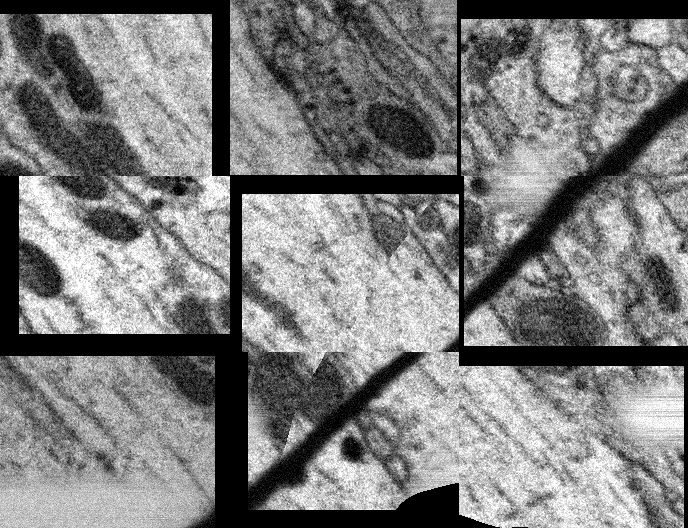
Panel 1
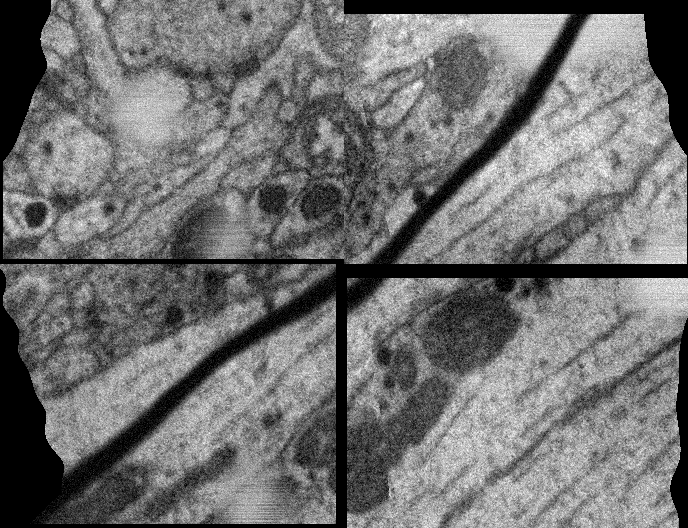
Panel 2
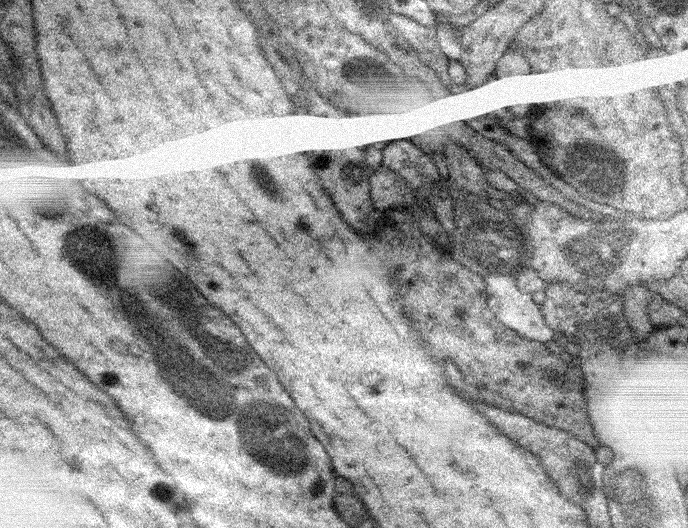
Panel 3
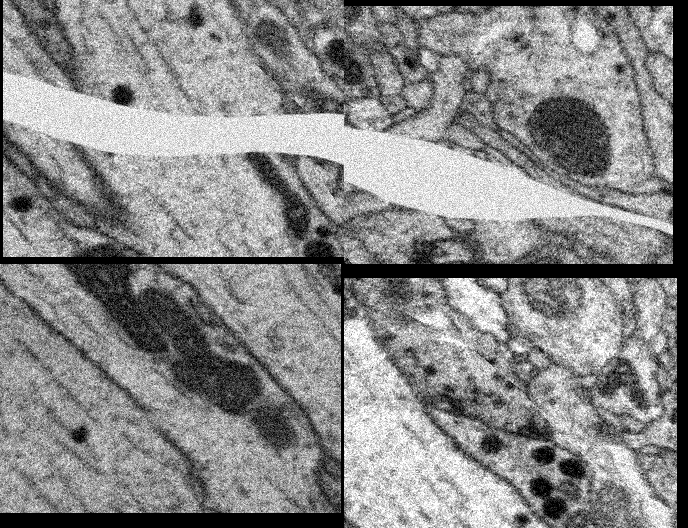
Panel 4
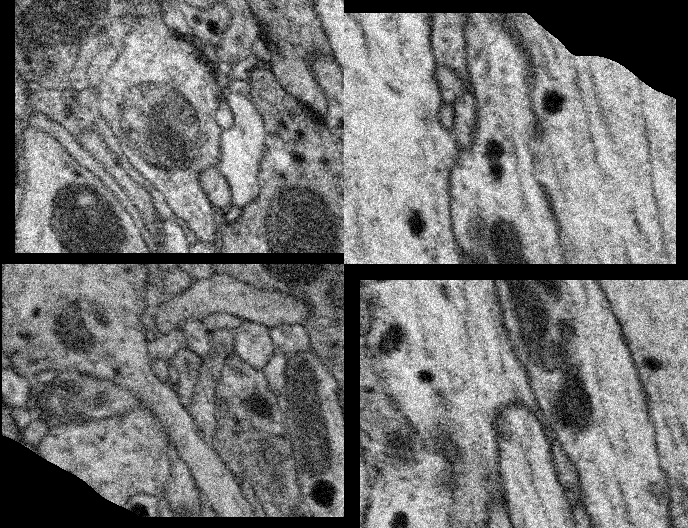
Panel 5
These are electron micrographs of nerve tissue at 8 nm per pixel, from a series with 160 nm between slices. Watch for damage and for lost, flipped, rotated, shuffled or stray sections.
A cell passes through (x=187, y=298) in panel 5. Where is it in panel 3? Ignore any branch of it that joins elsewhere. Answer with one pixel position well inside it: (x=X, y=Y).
(x=483, y=42)

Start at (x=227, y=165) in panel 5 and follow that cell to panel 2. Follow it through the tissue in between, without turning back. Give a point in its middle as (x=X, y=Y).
(x=387, y=116)

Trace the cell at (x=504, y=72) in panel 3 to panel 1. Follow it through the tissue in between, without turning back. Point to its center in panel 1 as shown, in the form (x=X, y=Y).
(x=561, y=57)

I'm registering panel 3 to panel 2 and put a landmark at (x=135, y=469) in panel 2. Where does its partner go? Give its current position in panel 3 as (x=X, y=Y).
(x=115, y=75)

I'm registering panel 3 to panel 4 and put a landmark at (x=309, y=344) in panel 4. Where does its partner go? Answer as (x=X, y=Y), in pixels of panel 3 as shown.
(x=311, y=351)

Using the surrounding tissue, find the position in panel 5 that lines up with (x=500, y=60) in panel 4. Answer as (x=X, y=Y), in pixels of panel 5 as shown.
(x=98, y=324)

